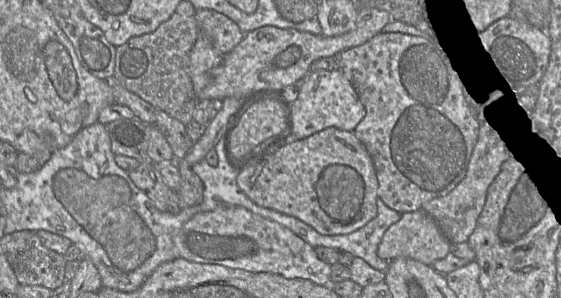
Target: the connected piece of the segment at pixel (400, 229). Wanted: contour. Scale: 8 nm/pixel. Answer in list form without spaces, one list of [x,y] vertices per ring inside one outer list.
[[[416,210],[401,213],[400,219],[392,224],[384,233],[378,245],[377,255],[384,260],[411,258],[427,265],[444,258],[451,249],[451,243],[442,233],[436,221],[425,211]]]

